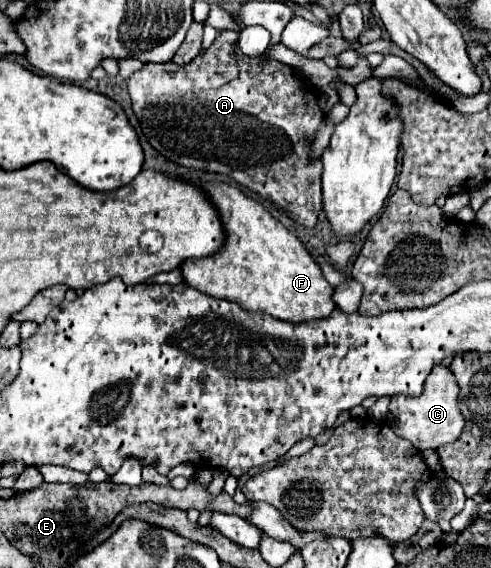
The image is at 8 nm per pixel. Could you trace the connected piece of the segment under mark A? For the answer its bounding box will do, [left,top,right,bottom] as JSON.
[128,31,324,227]

